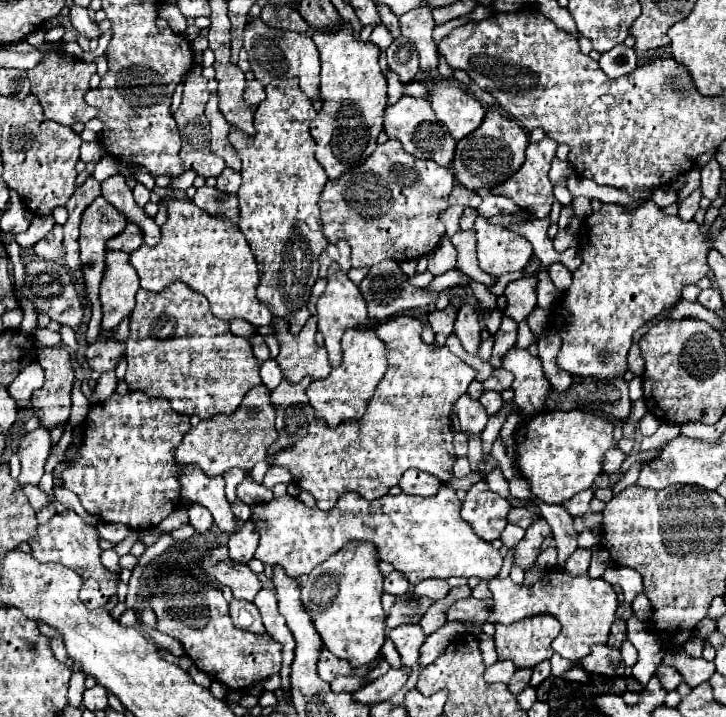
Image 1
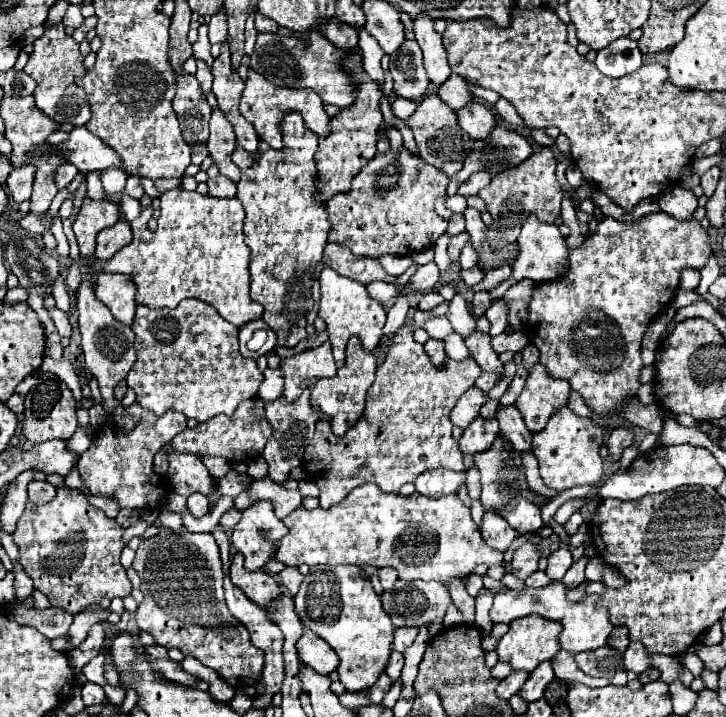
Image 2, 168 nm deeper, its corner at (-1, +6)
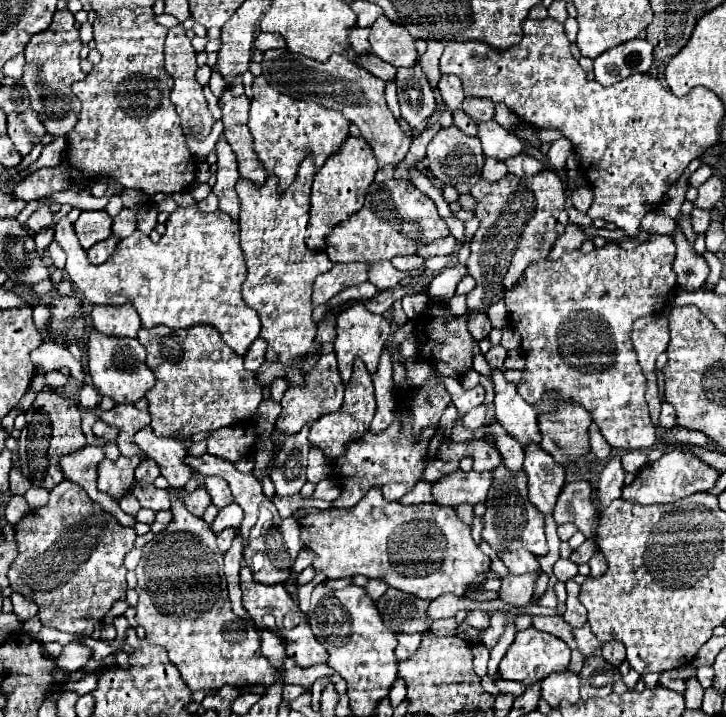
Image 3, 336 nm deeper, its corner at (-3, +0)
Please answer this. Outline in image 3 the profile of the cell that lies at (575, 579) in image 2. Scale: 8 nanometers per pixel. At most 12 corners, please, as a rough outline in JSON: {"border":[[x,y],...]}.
{"border":[[575,580],[567,584],[567,610],[565,622],[583,626],[587,610],[579,602],[579,584]]}

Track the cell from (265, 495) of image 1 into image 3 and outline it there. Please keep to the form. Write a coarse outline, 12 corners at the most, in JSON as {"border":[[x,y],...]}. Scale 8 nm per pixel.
{"border":[[217,476],[205,478],[217,510],[233,502],[229,484]]}

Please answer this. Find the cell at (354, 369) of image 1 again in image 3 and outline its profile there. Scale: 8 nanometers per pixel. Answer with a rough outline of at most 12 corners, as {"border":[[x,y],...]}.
{"border":[[361,360],[341,410],[311,424],[309,442],[329,458],[359,440],[375,416],[371,374]]}

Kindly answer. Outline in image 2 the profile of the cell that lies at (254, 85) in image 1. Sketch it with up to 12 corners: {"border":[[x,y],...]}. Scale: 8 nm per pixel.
{"border":[[249,70],[239,110],[259,138],[283,148],[281,122],[299,112],[305,128],[329,134],[331,116],[311,90],[277,88]]}

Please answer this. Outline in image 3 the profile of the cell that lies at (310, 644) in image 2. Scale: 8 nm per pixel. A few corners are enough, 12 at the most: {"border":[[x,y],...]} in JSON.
{"border":[[241,568],[243,606],[275,618],[269,630],[283,638],[295,664],[327,662],[307,616],[283,584],[259,584]]}

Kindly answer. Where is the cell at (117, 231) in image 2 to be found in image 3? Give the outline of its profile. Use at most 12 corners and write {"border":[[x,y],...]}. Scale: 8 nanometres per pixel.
{"border":[[117,236],[105,238],[87,250],[91,264],[103,264],[119,244]]}

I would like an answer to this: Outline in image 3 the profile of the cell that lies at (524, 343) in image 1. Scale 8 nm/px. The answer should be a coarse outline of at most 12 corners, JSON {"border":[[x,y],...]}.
{"border":[[493,470],[481,538],[495,550],[547,552],[525,472]]}

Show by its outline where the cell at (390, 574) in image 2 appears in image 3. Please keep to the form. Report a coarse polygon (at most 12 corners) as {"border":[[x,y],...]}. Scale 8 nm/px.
{"border":[[369,580],[367,594],[377,600],[389,586],[381,580]]}

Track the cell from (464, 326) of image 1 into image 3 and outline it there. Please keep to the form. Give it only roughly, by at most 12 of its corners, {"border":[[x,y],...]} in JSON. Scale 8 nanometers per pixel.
{"border":[[491,368],[495,416],[523,446],[541,442],[537,412]]}

